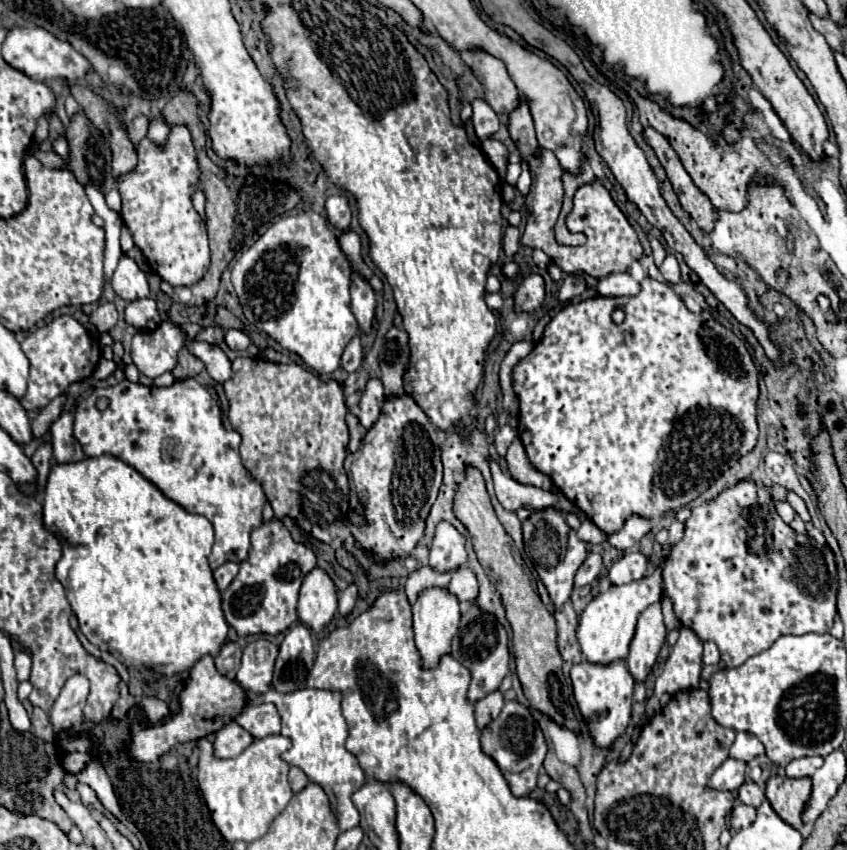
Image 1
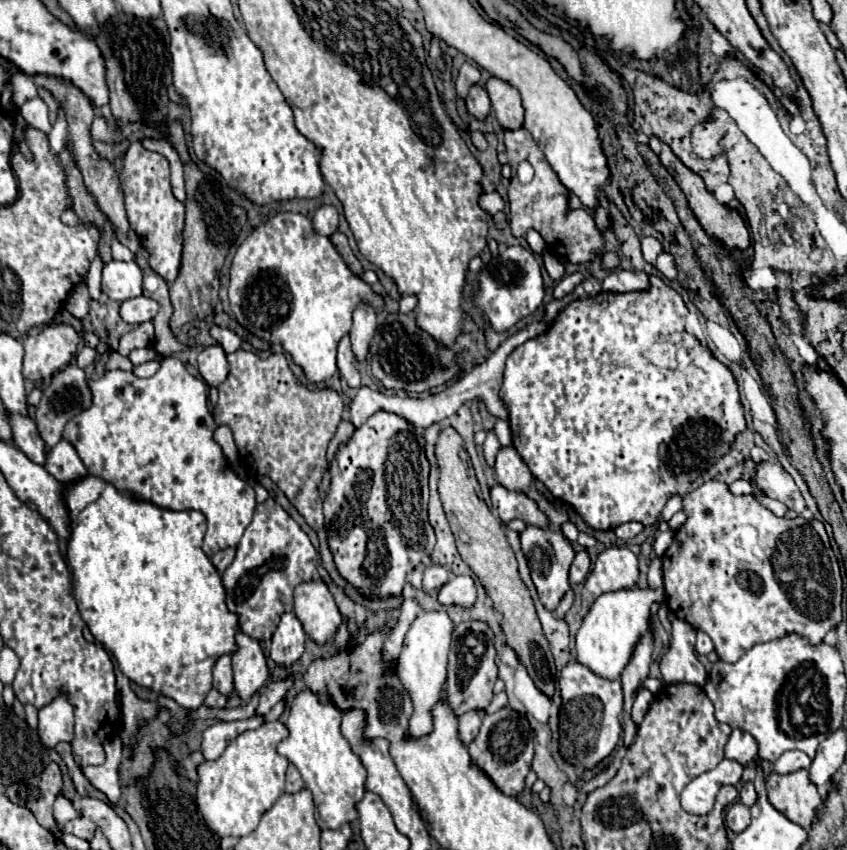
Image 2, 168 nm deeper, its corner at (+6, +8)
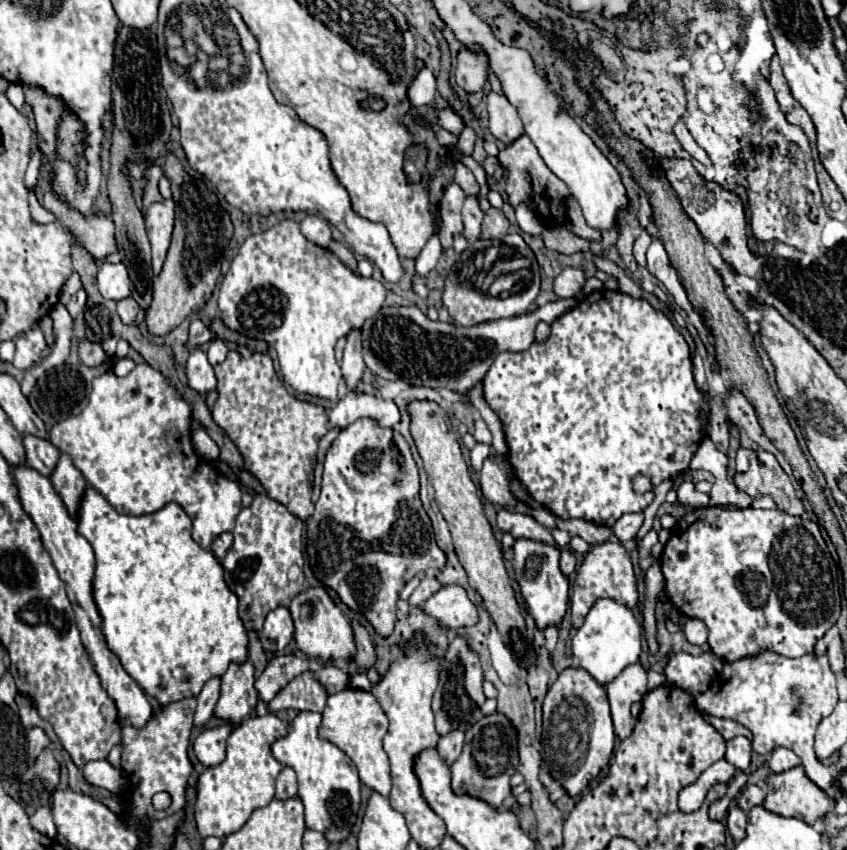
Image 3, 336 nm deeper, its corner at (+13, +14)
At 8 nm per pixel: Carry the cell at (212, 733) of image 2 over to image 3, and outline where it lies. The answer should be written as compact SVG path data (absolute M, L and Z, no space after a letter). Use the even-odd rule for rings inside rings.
M223 723L213 729L203 729L201 735L195 739L195 755L197 759L209 767L209 765L219 765L225 759L225 741L231 733L231 725Z

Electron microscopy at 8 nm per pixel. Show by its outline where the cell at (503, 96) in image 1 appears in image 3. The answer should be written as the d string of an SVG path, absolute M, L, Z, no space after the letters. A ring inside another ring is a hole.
M491 91L487 95L487 111L489 111L489 131L501 143L511 145L517 137L525 133L517 109L507 101L507 97Z

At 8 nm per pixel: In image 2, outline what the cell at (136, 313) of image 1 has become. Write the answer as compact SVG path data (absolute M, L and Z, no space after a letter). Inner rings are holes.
M136 297L128 299L120 305L120 317L130 325L140 325L146 321L152 321L158 313L158 303L148 297Z

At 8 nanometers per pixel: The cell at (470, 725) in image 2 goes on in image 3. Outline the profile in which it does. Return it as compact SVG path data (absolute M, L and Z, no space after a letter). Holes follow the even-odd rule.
M453 731L445 737L439 739L439 745L437 745L437 753L439 757L445 761L445 765L453 765L453 761L461 755L461 749L463 749L463 731Z

